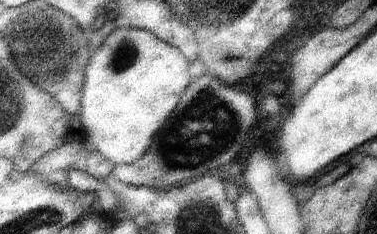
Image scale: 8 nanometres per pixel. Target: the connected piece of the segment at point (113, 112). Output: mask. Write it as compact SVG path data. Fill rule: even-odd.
M114 29L98 51L90 57L86 67L86 79L80 99L80 115L92 149L102 153L112 165L132 165L140 163L140 159L150 149L156 133L166 125L176 105L180 103L186 87L190 85L188 61L174 45L160 41L146 29Z

